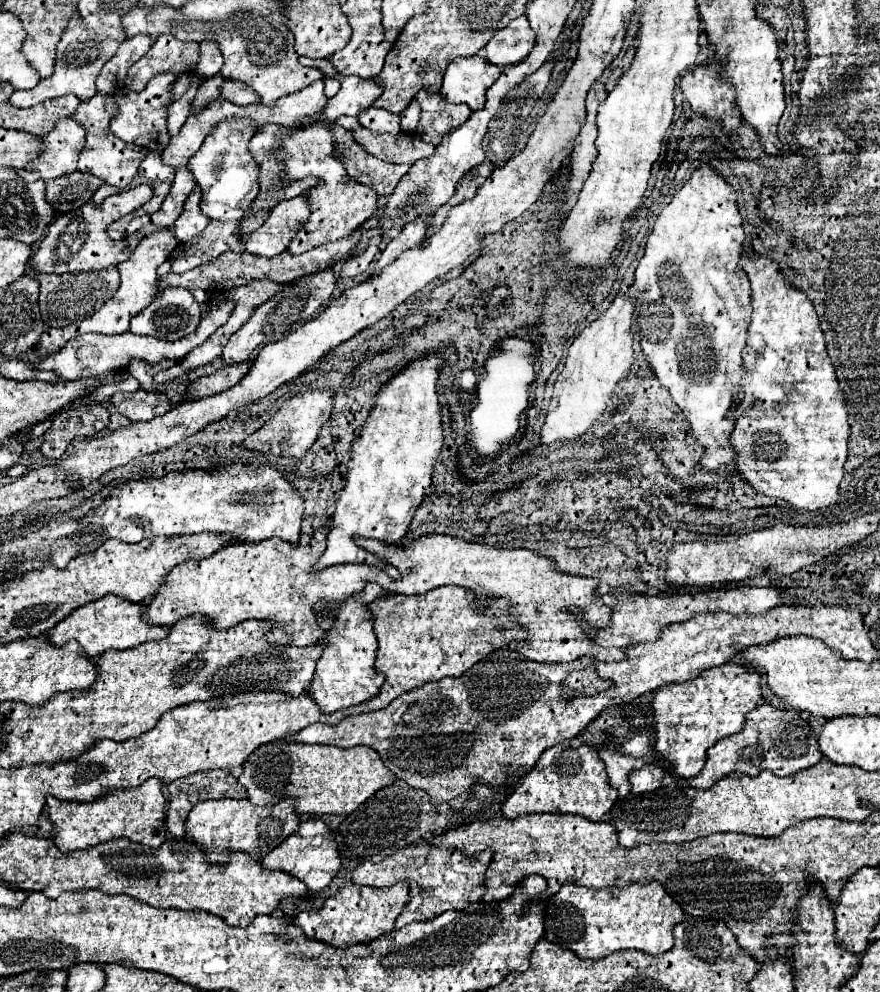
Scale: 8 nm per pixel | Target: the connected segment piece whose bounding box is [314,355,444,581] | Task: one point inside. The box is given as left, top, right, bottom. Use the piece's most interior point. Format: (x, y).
(389, 474)

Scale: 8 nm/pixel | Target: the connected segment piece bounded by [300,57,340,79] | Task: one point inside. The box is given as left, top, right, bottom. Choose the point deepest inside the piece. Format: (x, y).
(328, 70)

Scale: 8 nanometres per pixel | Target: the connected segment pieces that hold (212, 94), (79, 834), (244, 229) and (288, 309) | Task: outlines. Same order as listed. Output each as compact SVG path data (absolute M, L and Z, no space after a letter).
M218 73L214 77L208 77L200 83L192 103L190 103L190 113L198 113L202 109L206 109L214 99L218 99L222 95L222 85L224 85L224 77Z
M148 779L140 787L134 789L116 789L106 793L104 797L94 799L92 803L78 801L60 801L56 797L48 797L48 813L54 823L56 835L54 843L62 853L88 849L98 843L106 843L118 837L132 839L134 843L142 843L148 847L158 847L166 835L166 797L162 795L162 781Z
M260 213L260 217L246 217L246 219L242 219L240 221L240 235L256 231L264 223L266 217L268 217L268 213Z
M328 267L328 269L322 269L314 275L304 275L296 281L290 281L288 285L282 285L282 289L272 299L268 299L266 303L256 307L252 317L248 319L248 323L228 339L228 343L224 347L224 353L222 353L222 359L226 359L226 363L246 361L256 347L278 341L286 333L294 331L294 325L306 323L312 317L316 317L320 307L324 307L328 303L328 299L332 297L334 283L336 283L336 273L334 273L332 267Z

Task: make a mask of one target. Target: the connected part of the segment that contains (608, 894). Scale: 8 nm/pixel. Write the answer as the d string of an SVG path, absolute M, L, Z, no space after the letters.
M568 881L566 885L562 885L562 889L556 895L552 895L544 903L544 937L550 943L574 951L582 959L604 959L620 949L634 949L648 955L660 955L672 949L674 945L672 927L682 919L684 919L684 911L664 891L664 887L658 881L650 881L646 885L630 883L626 887L606 887L606 889L590 889L574 881Z

